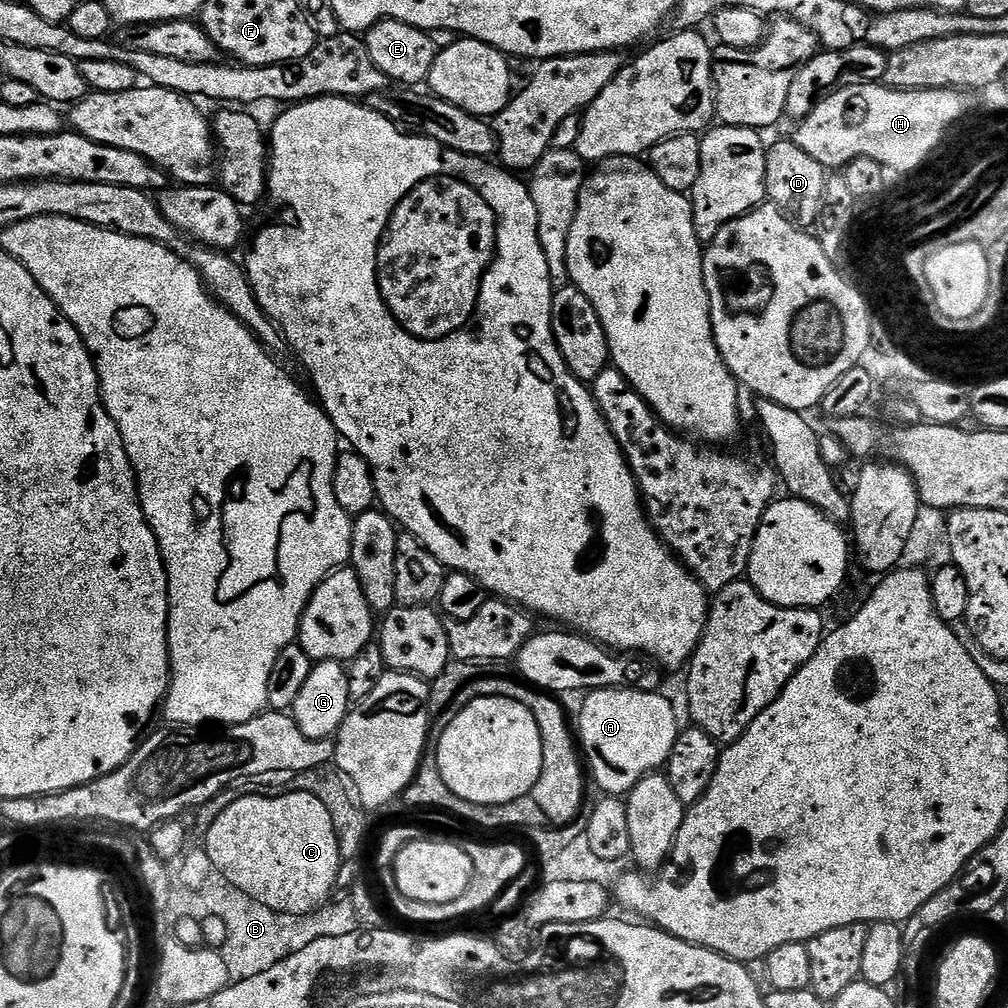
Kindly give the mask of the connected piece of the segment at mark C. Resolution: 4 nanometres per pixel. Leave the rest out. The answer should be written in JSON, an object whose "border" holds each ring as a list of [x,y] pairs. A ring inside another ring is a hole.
{"border":[[[285,791],[285,796],[245,796],[226,807],[214,818],[208,833],[202,836],[202,847],[208,852],[214,868],[242,894],[250,894],[262,906],[270,906],[275,912],[305,916],[323,908],[331,898],[341,866],[338,834],[330,818],[330,810],[314,798],[314,794]]]}

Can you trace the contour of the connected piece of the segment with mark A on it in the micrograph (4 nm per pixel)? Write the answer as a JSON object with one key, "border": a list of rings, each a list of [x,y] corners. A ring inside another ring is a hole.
{"border":[[[621,686],[618,688],[598,688],[583,697],[584,705],[580,708],[580,732],[578,728],[578,744],[586,761],[590,780],[601,788],[601,793],[627,797],[642,778],[659,773],[670,758],[670,750],[674,750],[676,737],[680,735],[681,725],[676,725],[676,712],[666,697],[659,691],[645,692],[643,687]]]}

